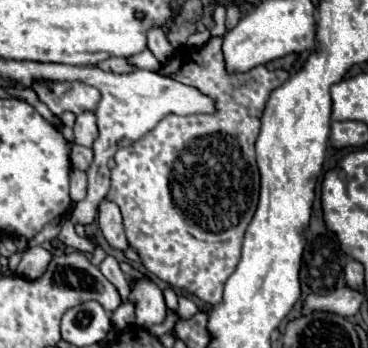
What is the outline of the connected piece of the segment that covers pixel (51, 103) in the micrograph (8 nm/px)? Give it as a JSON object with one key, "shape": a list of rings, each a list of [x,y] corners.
{"shape":[[[34,81],[30,87],[38,99],[52,109],[54,115],[62,115],[64,111],[82,113],[94,111],[100,101],[100,91],[82,83],[82,81]]]}

